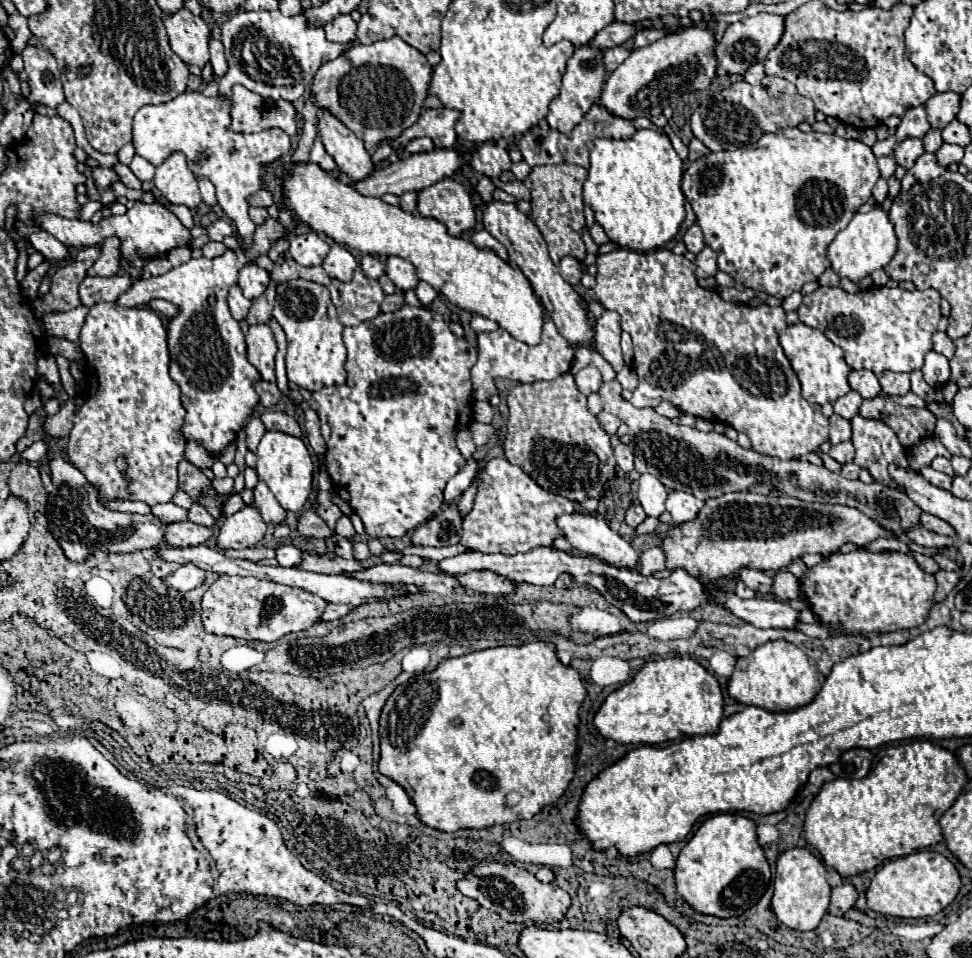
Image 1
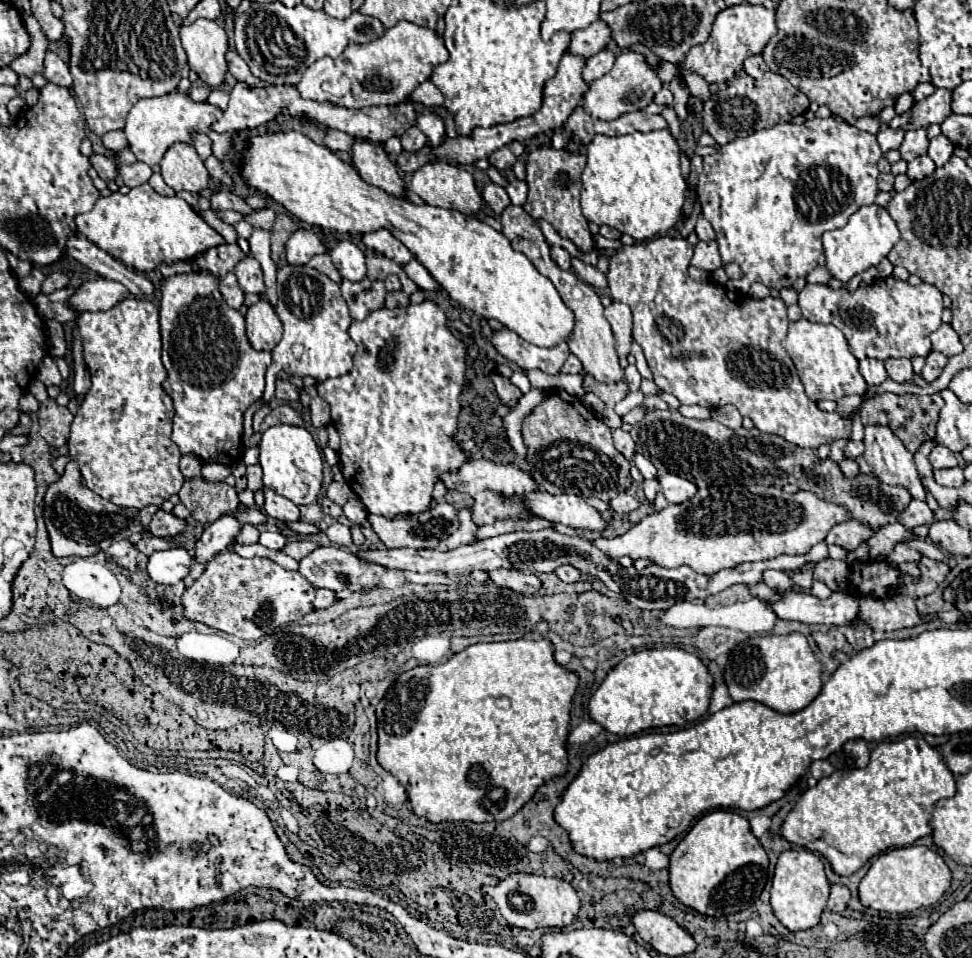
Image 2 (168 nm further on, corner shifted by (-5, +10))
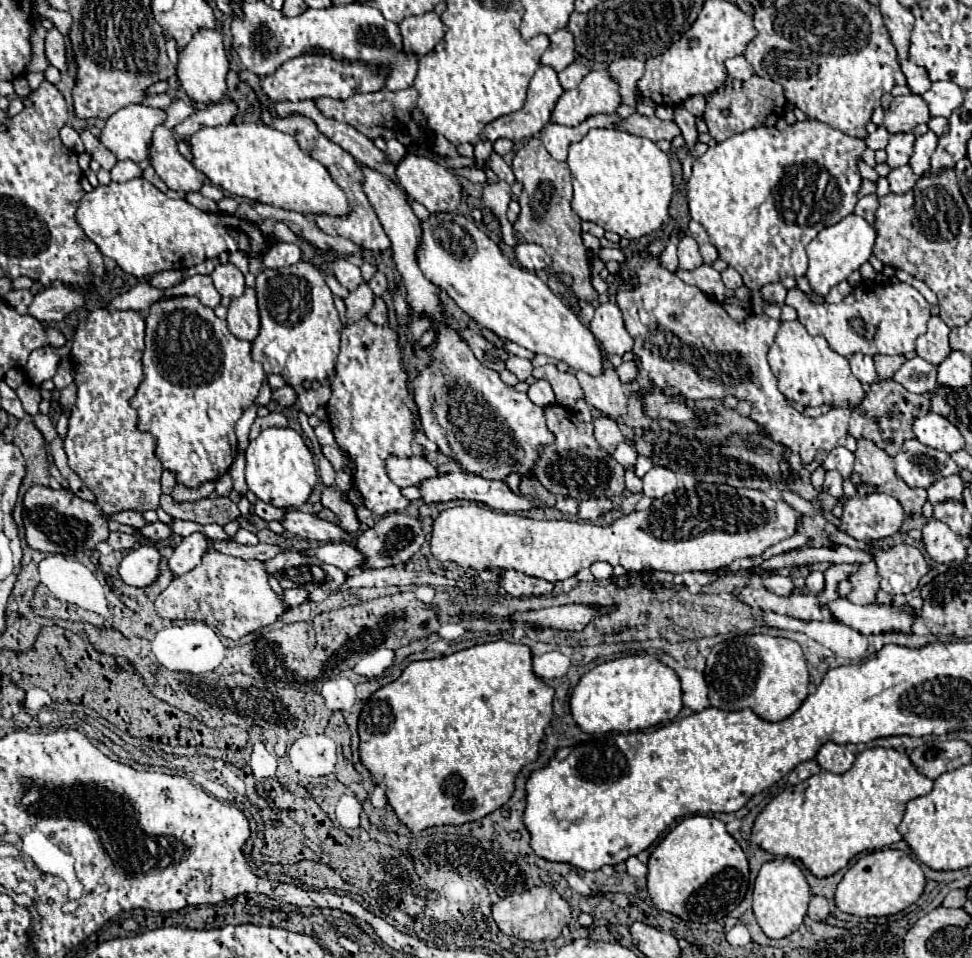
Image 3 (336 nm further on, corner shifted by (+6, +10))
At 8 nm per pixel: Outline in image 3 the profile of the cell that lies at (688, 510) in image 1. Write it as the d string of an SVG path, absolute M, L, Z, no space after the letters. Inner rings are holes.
M652 467L646 475L644 475L644 495L658 499L664 497L672 491L676 491L678 481L676 475L670 473L670 469L662 469L662 467Z

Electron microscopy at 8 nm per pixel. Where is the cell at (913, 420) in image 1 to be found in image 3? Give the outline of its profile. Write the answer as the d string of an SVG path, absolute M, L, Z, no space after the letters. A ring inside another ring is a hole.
M894 379L878 381L878 383L870 385L870 391L862 399L862 403L852 409L848 433L856 439L866 437L866 439L874 441L880 449L884 449L886 453L890 453L894 457L900 451L904 441L914 439L912 423L916 421L916 417L926 415L928 411L930 411L930 397L926 393L924 395L914 395L914 393L906 391Z

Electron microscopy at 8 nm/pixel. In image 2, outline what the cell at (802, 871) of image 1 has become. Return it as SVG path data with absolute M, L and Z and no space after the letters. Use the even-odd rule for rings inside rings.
M789 849L779 855L771 885L771 907L783 927L787 927L793 933L815 927L825 909L827 897L829 897L829 881L825 877L823 863L815 853L807 849Z

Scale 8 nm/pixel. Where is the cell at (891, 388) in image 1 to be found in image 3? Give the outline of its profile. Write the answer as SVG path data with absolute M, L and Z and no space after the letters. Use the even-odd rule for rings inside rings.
M874 355L874 365L880 379L892 379L892 375L902 367L906 361L904 355Z

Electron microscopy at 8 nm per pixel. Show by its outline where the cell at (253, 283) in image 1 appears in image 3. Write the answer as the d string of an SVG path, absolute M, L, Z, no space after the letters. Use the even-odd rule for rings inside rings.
M226 263L226 265L216 265L216 269L212 271L212 281L214 281L214 287L218 289L218 293L222 297L242 297L246 285L244 285L244 275L242 271L232 265L232 263Z

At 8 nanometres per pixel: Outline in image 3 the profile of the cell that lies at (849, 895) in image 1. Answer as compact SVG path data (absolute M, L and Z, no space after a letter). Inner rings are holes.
M814 895L810 901L810 907L808 907L808 917L814 921L826 921L828 915L830 915L830 909L828 909L826 897Z

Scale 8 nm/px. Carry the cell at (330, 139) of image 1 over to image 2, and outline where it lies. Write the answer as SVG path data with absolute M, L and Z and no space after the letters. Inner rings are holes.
M357 139L353 145L353 165L361 179L369 185L375 185L387 191L393 197L407 199L405 181L397 173L397 167L389 161L387 153L381 147L373 147L363 139Z

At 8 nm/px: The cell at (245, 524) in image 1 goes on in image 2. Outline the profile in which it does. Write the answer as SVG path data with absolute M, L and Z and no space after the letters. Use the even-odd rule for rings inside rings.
M231 515L221 517L215 523L207 525L203 535L195 541L195 561L207 563L217 553L225 551L235 541L239 529L241 529L241 523Z

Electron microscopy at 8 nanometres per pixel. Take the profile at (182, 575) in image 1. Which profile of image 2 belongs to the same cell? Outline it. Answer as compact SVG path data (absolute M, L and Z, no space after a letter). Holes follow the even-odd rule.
M171 547L157 551L147 561L147 575L157 585L175 585L187 573L191 565L191 555L183 547Z

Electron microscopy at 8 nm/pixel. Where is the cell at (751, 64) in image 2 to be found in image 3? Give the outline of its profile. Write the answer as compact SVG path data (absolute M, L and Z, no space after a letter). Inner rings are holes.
M732 57L726 61L726 69L728 69L728 75L734 77L734 79L740 79L740 81L746 81L754 75L752 71L752 65L746 61L746 57Z

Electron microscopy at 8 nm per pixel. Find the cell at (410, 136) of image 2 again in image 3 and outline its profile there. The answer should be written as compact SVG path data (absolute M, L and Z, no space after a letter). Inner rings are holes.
M390 139L388 141L388 149L386 149L386 155L392 159L392 161L402 161L406 157L406 147L398 141L398 139Z

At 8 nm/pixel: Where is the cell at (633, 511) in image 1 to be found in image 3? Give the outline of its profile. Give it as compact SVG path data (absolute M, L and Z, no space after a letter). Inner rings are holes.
M588 499L588 501L580 503L578 517L584 519L584 521L592 521L592 519L598 519L600 515L604 515L610 509L612 509L610 499Z

